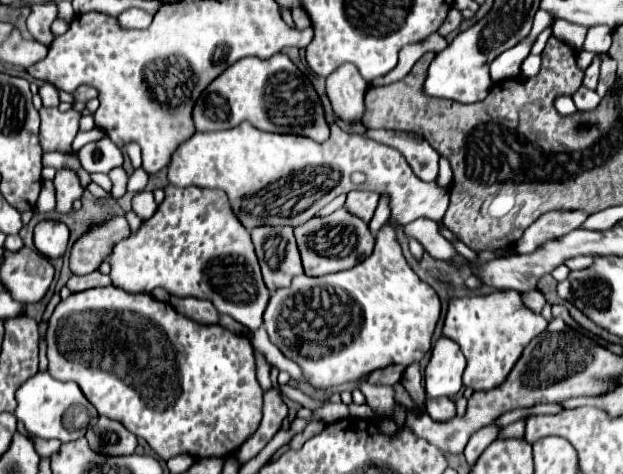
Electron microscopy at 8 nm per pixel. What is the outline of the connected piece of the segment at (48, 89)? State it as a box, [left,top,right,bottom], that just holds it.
[39,82,59,106]

